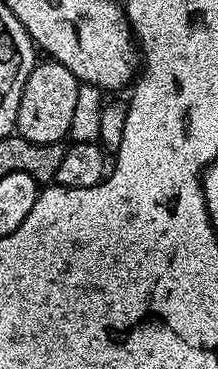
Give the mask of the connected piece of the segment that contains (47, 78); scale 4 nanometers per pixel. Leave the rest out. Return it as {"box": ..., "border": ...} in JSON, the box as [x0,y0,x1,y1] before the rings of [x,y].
{"box":[17,62,79,143],"border":[[[35,62],[20,93],[17,134],[33,143],[60,143],[69,136],[72,113],[76,110],[79,82],[63,63]]]}

